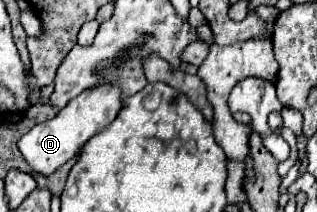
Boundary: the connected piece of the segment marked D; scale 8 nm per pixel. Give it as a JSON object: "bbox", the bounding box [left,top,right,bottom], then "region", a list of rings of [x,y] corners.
{"bbox":[18,85,122,175],"region":[[[98,85],[86,89],[78,97],[74,97],[64,109],[60,109],[56,117],[48,119],[46,123],[34,125],[18,141],[18,149],[36,173],[52,175],[58,167],[62,167],[66,161],[76,157],[80,149],[88,143],[88,139],[104,131],[116,119],[120,109],[122,109],[122,99],[120,99],[120,89],[116,85]]]}

